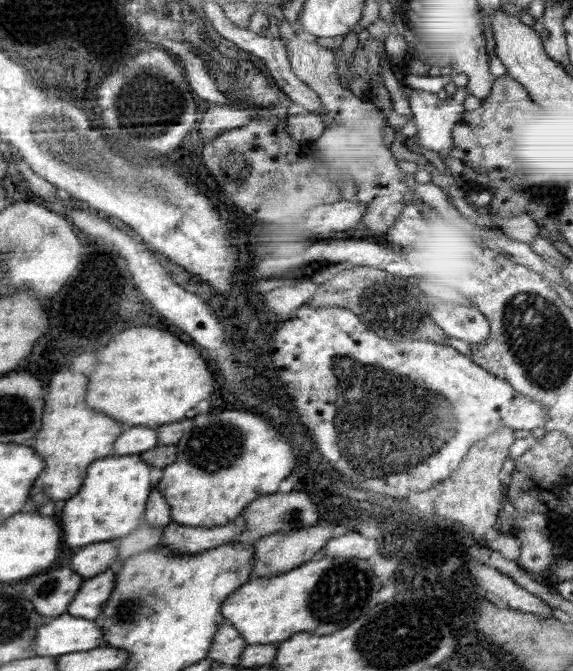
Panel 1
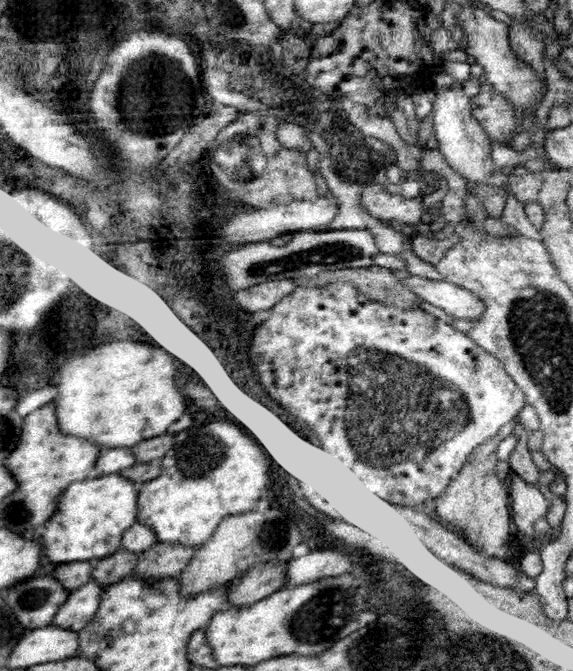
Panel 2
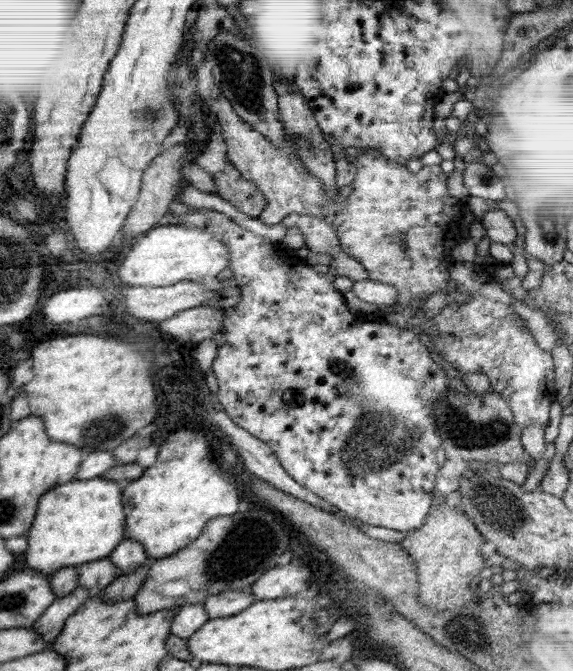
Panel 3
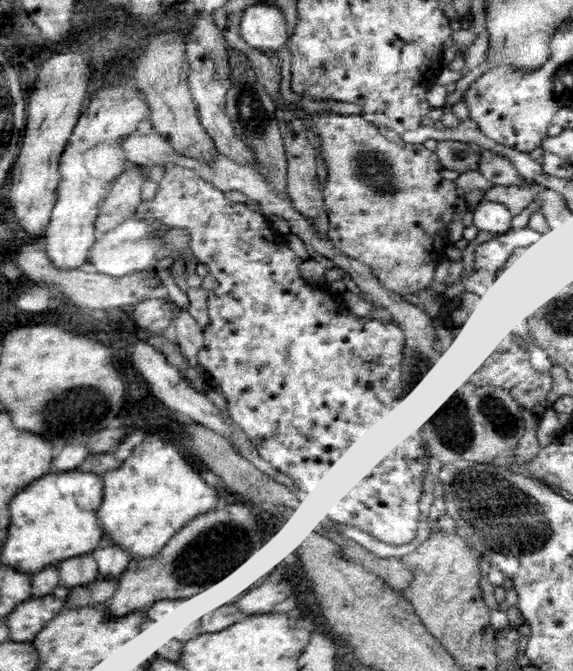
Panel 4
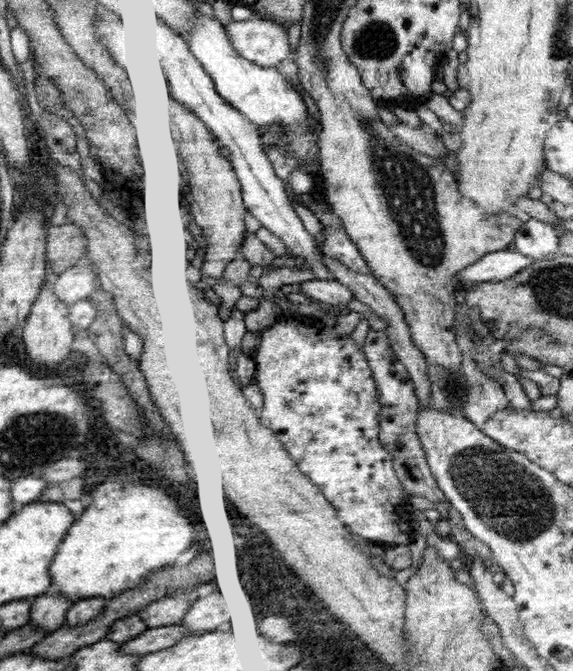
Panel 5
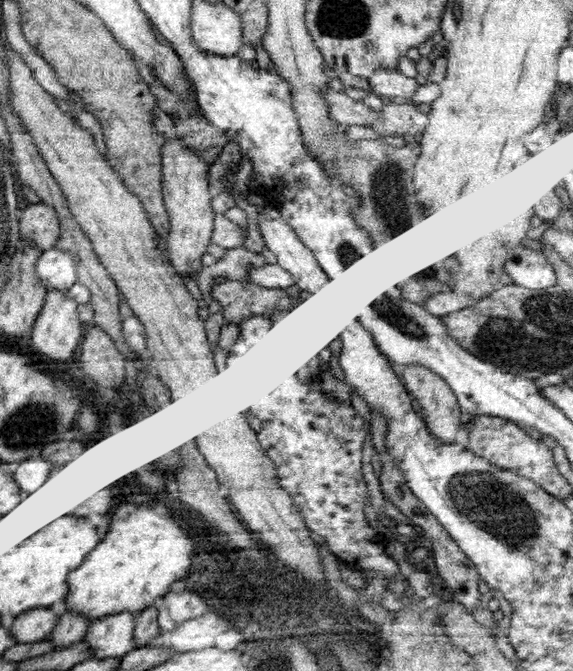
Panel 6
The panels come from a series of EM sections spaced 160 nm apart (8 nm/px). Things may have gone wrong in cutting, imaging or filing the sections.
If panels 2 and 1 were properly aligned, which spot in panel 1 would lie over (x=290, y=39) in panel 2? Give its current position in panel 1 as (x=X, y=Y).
(x=279, y=53)

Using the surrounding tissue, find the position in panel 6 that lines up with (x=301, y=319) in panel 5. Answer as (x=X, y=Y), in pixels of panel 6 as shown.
(x=275, y=304)

